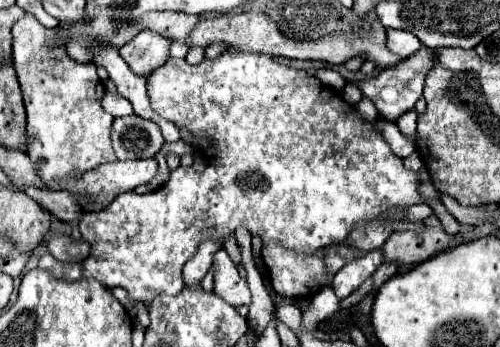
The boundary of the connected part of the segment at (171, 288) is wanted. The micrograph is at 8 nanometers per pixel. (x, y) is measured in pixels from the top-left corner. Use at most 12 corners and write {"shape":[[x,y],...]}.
{"shape":[[224,51],[148,93],[206,169],[84,213],[130,315],[246,227],[314,255],[422,203],[374,123]]}

